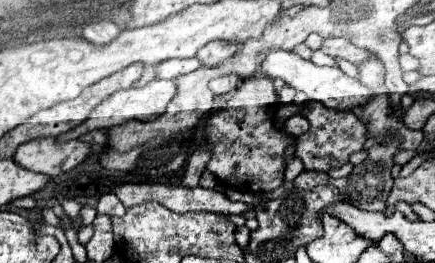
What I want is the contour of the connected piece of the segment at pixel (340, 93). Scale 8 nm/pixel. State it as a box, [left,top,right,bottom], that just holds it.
[261,50,371,110]

